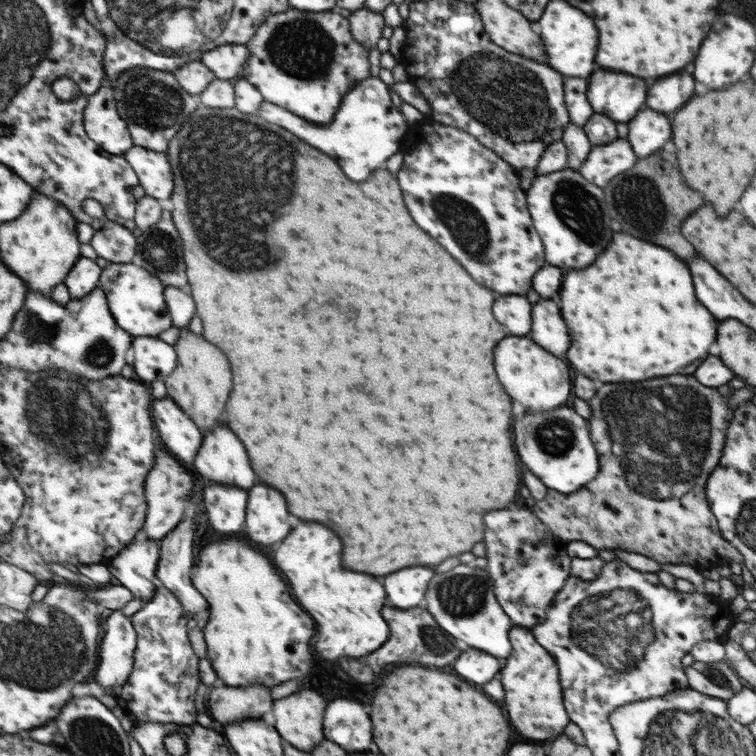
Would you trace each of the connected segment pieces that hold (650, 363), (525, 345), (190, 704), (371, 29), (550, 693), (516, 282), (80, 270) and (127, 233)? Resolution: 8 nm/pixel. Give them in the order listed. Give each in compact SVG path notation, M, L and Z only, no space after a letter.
M614 234L614 244L610 244L610 248L598 256L598 260L586 268L586 270L570 270L566 274L566 284L562 284L562 296L560 296L560 310L562 310L562 318L564 322L568 324L570 332L572 332L572 348L568 350L566 358L570 360L570 364L574 364L574 368L578 372L582 372L584 376L592 378L592 380L600 380L600 384L604 382L636 382L636 380L648 380L648 378L658 378L658 376L674 376L674 374L680 374L680 376L694 376L696 374L696 368L704 362L706 356L714 356L714 348L718 348L718 318L712 316L698 300L696 300L696 294L694 294L694 286L692 286L692 276L690 276L690 270L686 268L686 264L676 258L670 250L662 248L662 246L656 246L656 244L650 244L650 242L644 242L644 240L638 240L630 234Z
M510 336L506 340L500 340L498 344L498 380L504 386L506 394L514 396L514 400L528 412L544 412L567 406L566 402L572 392L570 370L566 362L546 350L548 349L540 348L531 338L520 336Z
M160 584L157 595L140 611L131 616L139 632L139 645L136 651L136 662L130 680L120 688L120 698L126 708L138 721L156 723L176 723L193 725L198 722L198 704L196 696L202 686L200 676L200 656L194 652L188 624L192 618L191 612L185 609L180 597L167 585Z
M366 8L353 11L350 24L353 25L353 36L371 50L382 38L382 28L386 26L384 18L378 12Z
M513 626L509 630L512 652L506 668L502 668L502 684L506 690L506 712L514 720L514 728L526 738L544 740L564 732L571 722L563 700L559 668L551 654L548 654L534 638L530 627Z
M430 123L418 129L403 151L398 180L402 180L402 188L406 188L406 204L410 204L410 212L414 212L418 226L426 228L434 240L442 240L442 246L450 248L454 258L466 264L466 272L470 272L478 284L494 288L500 295L526 296L532 290L534 276L546 265L544 241L536 234L536 226L532 226L533 220L526 208L527 196L524 196L513 165L465 129Z
M82 257L65 284L70 288L74 299L83 299L100 287L104 268L92 258Z
M117 222L98 230L91 244L97 254L109 263L131 264L139 254L136 234Z

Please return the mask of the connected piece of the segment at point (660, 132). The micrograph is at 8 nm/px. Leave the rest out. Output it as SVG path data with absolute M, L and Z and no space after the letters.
M650 107L645 111L637 112L627 124L629 125L627 139L633 145L640 161L652 156L656 150L660 150L666 144L666 140L672 138L672 126L666 114L660 114Z

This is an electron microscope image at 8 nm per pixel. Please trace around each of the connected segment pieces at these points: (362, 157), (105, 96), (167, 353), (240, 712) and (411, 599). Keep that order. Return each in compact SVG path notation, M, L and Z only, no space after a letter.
M371 76L369 79L361 80L356 87L349 90L346 100L342 99L342 112L334 116L334 122L328 124L328 128L312 126L309 120L298 118L294 112L266 102L262 106L262 116L274 124L282 124L284 128L292 130L294 136L314 144L314 148L326 152L334 160L338 160L344 174L354 182L364 182L374 170L386 168L386 160L400 150L400 142L406 134L407 122L404 116L398 112L398 108L390 100L388 86L380 80Z
M109 78L105 79L101 91L91 96L85 112L85 127L104 150L115 155L125 155L136 145L129 121L118 108L114 82Z
M157 336L135 337L132 356L134 356L131 359L134 375L144 383L168 380L180 364L175 345L168 344Z
M255 684L249 687L213 688L208 696L214 719L226 726L242 719L261 719L275 706L272 687Z
M426 566L402 568L386 576L386 592L390 592L390 604L394 604L396 608L420 606L432 576L434 570Z

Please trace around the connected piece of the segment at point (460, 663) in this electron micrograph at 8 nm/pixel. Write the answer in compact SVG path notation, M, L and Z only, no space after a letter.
M470 647L454 662L454 672L474 684L486 684L500 672L500 660L490 653Z

